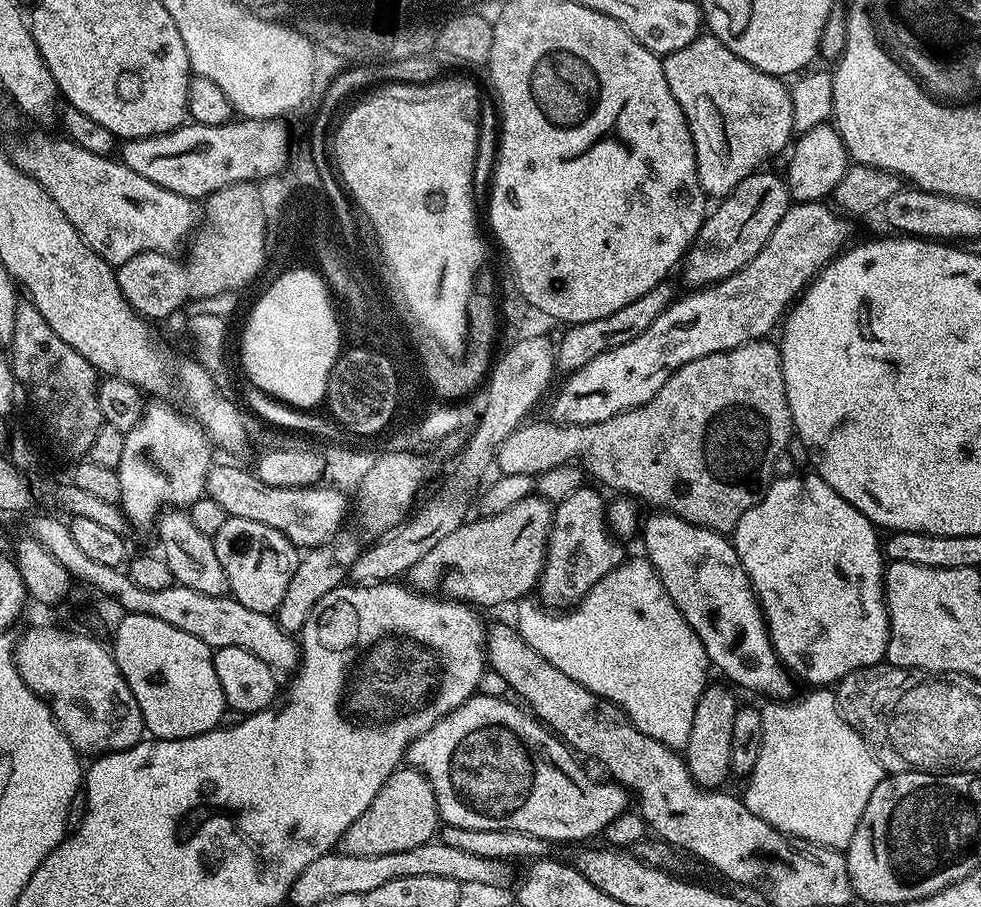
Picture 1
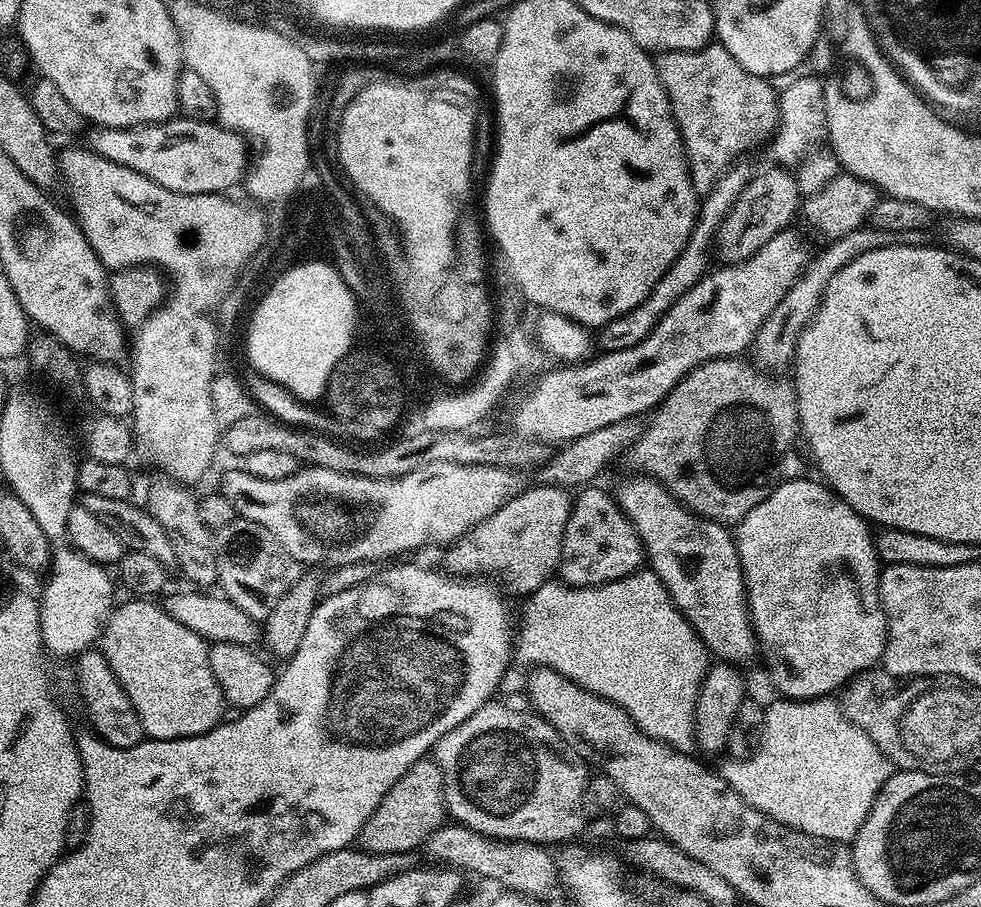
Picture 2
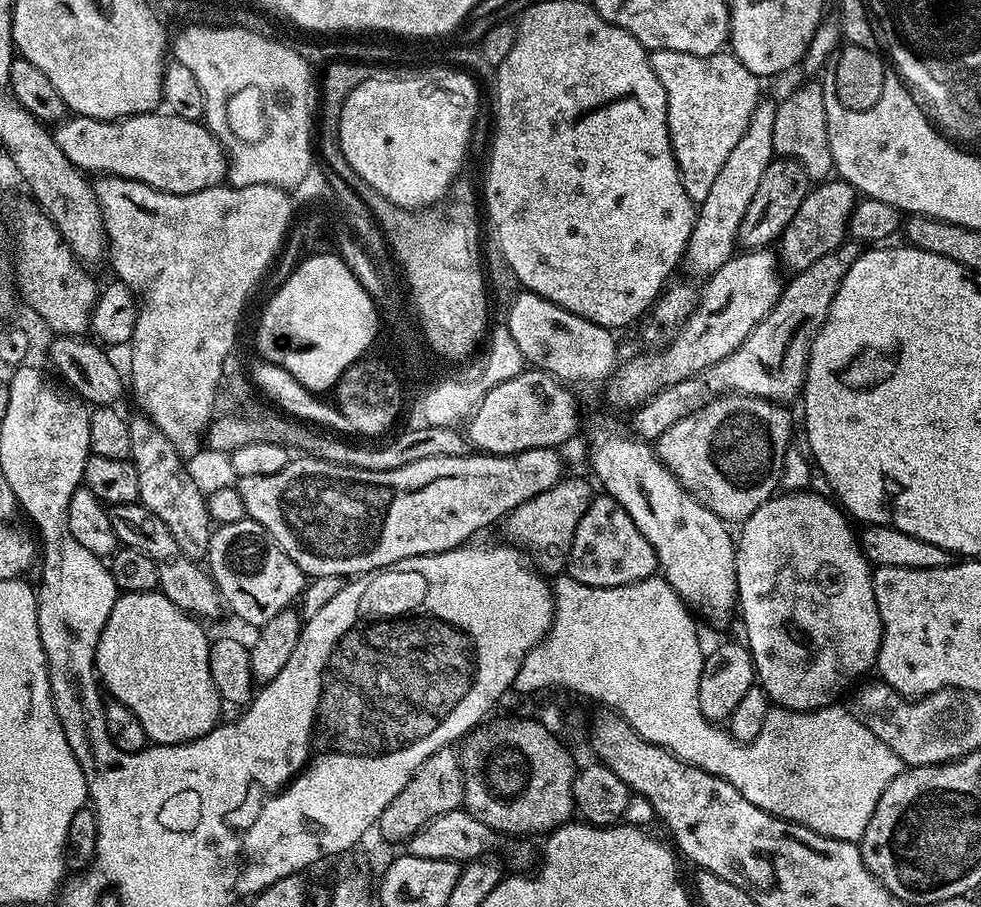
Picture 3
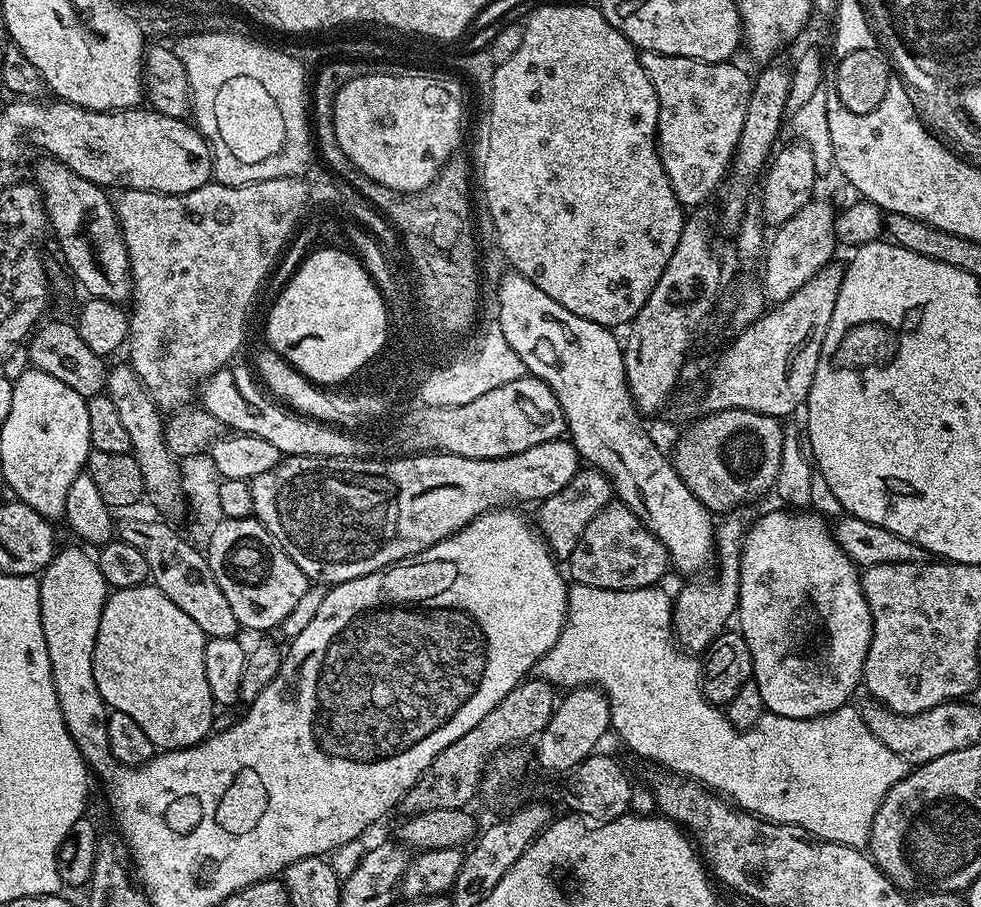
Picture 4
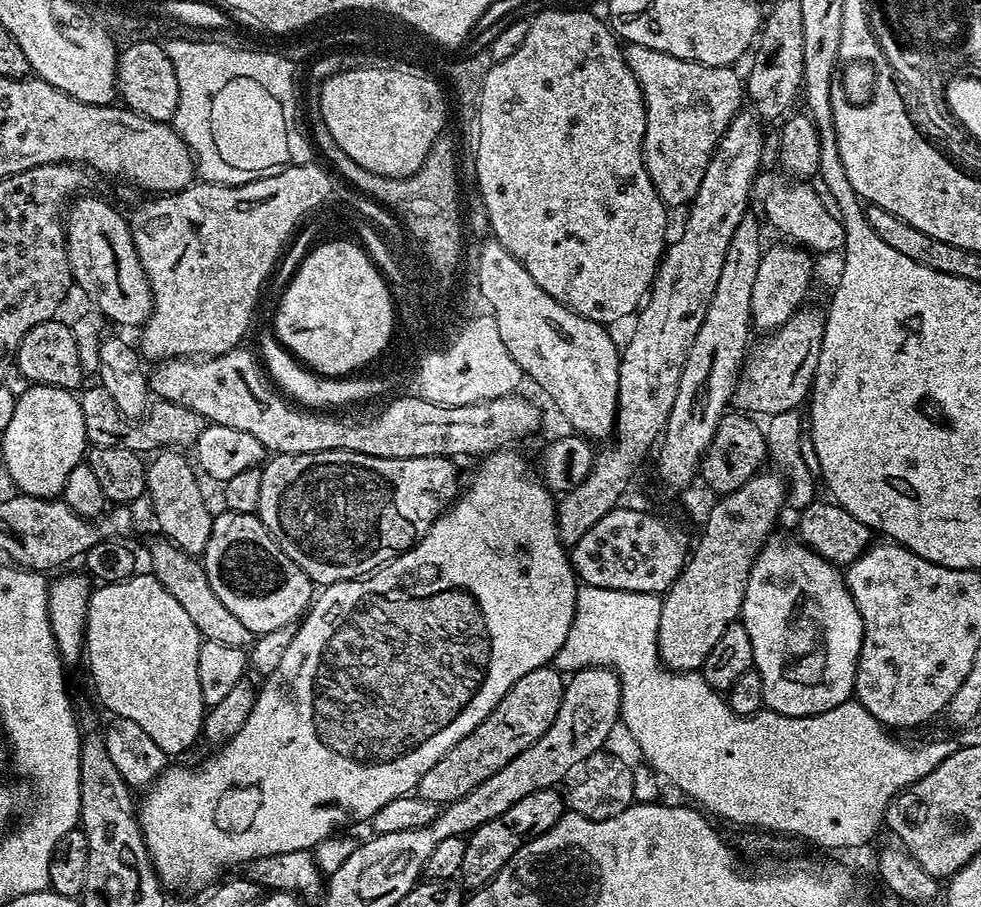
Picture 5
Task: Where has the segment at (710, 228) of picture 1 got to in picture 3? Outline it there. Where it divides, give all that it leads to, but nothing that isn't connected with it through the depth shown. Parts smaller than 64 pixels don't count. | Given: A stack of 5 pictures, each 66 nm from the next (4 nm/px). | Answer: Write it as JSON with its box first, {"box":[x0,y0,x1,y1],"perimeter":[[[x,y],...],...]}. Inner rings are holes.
{"box":[736,158,810,250],"perimeter":[[[773,158],[770,166],[766,166],[766,174],[762,174],[762,182],[758,182],[758,190],[742,217],[742,224],[738,226],[736,234],[737,245],[744,250],[768,248],[772,243],[779,241],[787,224],[794,218],[803,199],[810,189],[810,172],[798,161]]]}

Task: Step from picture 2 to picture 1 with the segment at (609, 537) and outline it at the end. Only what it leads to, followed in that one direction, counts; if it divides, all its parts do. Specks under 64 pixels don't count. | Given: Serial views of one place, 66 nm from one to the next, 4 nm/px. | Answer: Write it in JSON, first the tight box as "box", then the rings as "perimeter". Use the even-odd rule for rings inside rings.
{"box":[538,486,626,610],"perimeter":[[[581,486],[555,505],[548,535],[548,559],[538,585],[539,603],[549,609],[567,610],[579,604],[592,587],[626,559],[620,545],[623,543],[608,527],[606,500],[600,497],[601,489],[596,488]]]}

